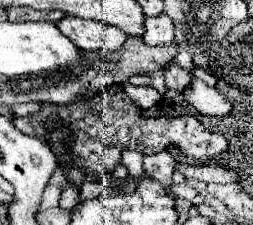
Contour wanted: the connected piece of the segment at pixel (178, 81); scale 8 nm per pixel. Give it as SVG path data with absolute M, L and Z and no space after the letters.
M173 62L163 68L163 78L165 78L165 86L169 90L177 90L177 92L183 92L191 82L191 74Z

